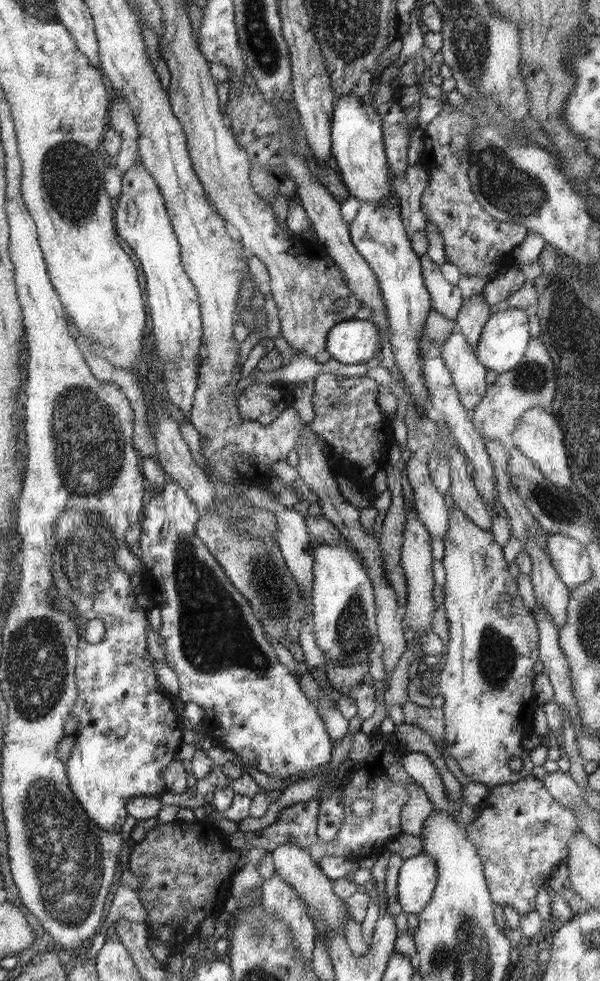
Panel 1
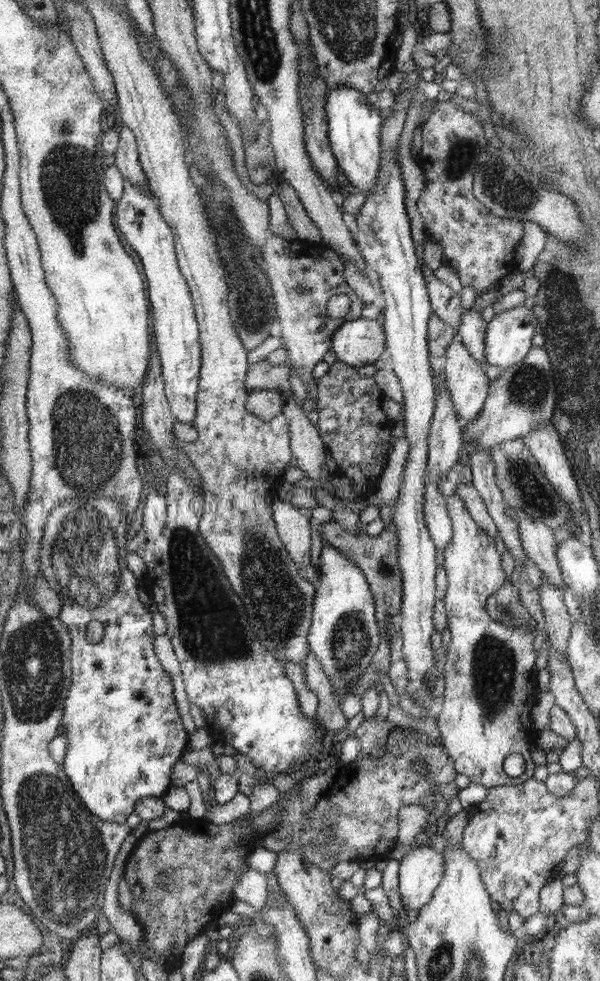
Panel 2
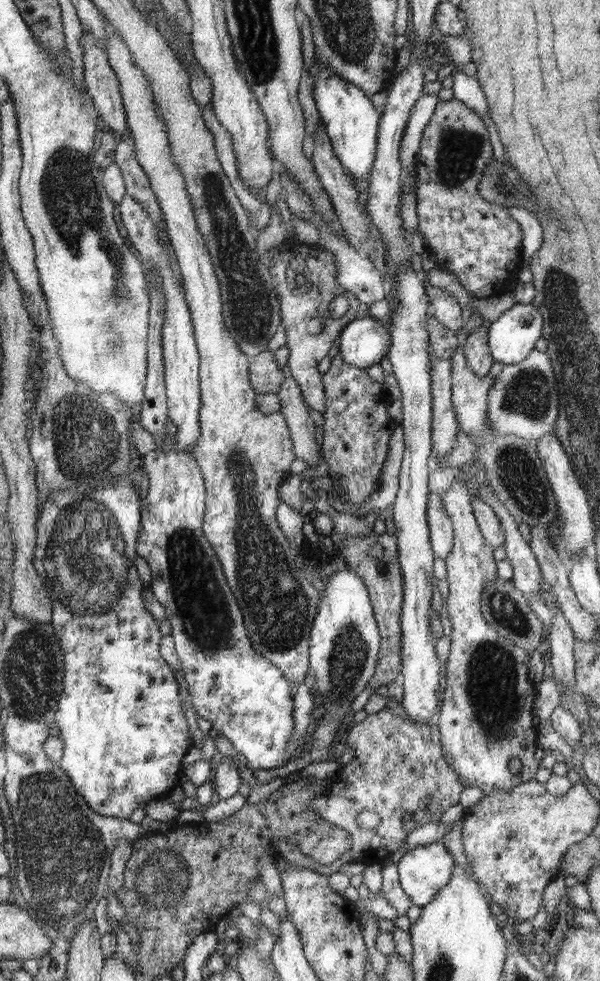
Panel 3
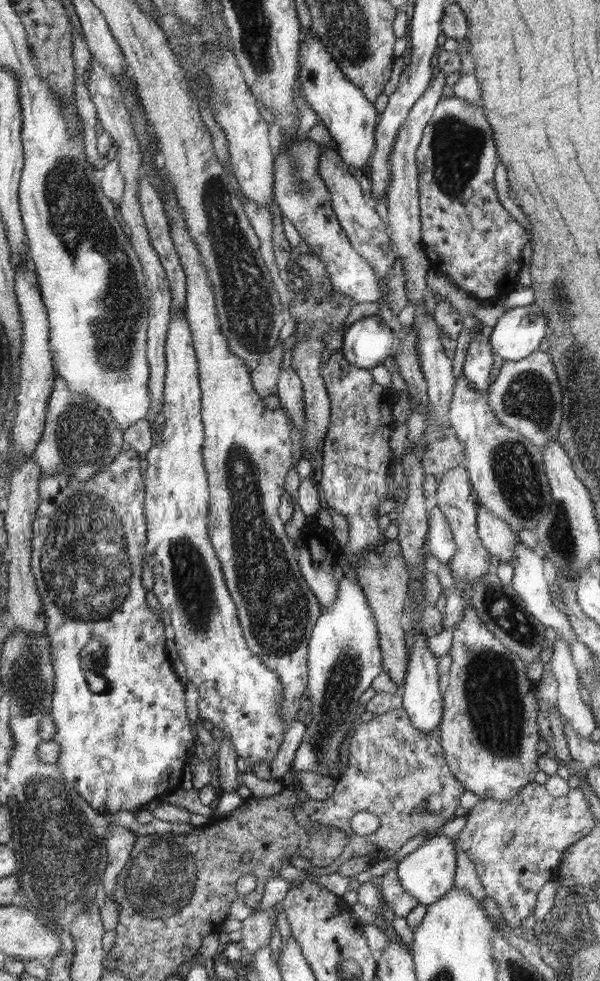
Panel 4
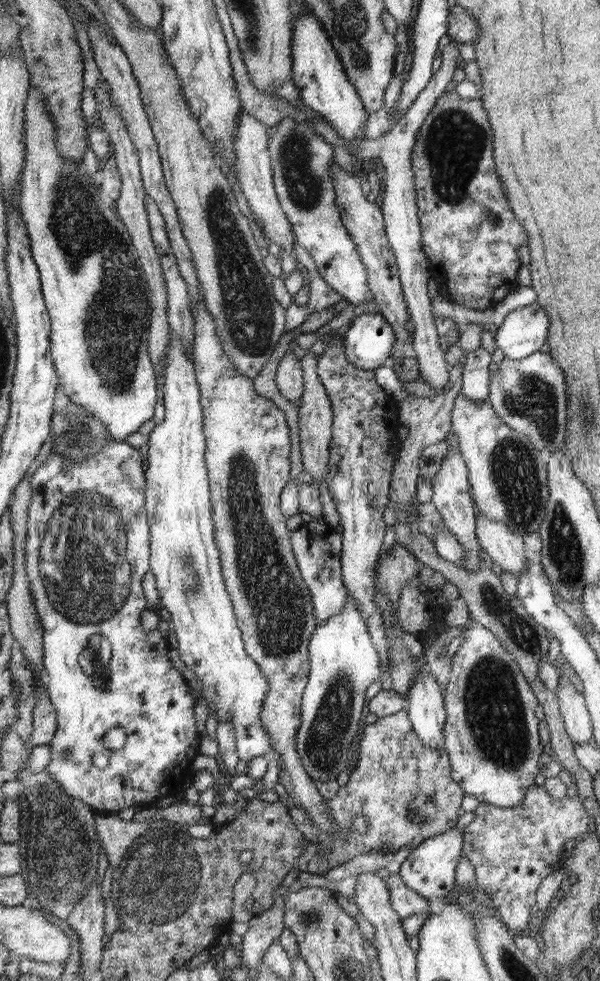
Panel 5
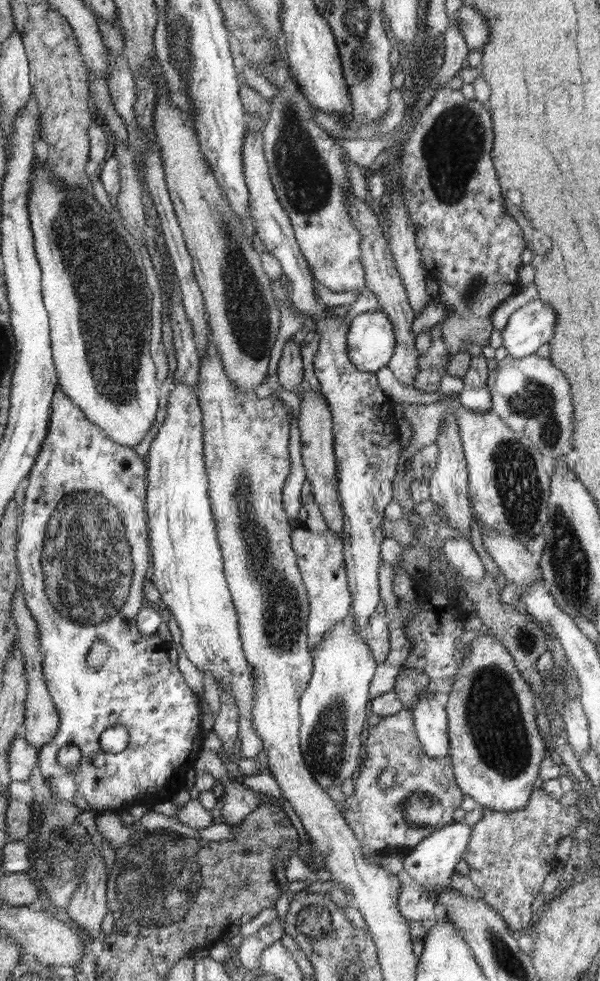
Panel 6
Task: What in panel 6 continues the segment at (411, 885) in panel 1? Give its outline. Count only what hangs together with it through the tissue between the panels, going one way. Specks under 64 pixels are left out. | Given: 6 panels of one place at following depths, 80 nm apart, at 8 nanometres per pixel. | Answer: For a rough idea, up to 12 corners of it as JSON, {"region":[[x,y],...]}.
{"region":[[455,822],[403,859],[403,874],[431,894],[450,887],[473,827]]}

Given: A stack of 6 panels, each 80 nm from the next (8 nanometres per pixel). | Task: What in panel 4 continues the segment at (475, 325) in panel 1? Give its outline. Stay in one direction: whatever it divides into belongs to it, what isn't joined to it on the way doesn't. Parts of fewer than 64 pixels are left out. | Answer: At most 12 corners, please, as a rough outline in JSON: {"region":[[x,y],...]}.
{"region":[[481,332],[471,337],[463,374],[473,389],[487,392],[494,353]]}

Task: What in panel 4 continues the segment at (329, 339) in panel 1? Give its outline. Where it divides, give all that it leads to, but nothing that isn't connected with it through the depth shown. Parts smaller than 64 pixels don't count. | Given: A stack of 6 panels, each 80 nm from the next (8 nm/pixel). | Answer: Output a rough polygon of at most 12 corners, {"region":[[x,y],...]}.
{"region":[[379,314],[343,335],[349,364],[370,371],[392,356],[397,338]]}

